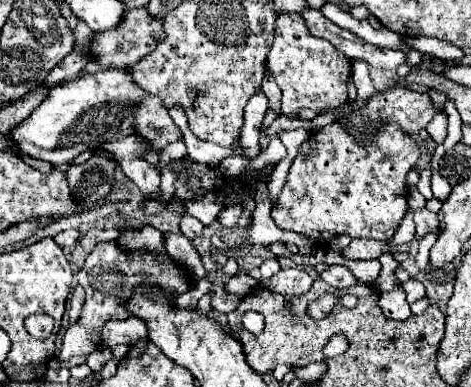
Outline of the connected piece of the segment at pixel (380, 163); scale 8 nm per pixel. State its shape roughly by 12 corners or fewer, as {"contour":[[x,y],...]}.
{"contour":[[327,125],[299,147],[271,217],[319,247],[389,241],[417,143],[357,145]]}

